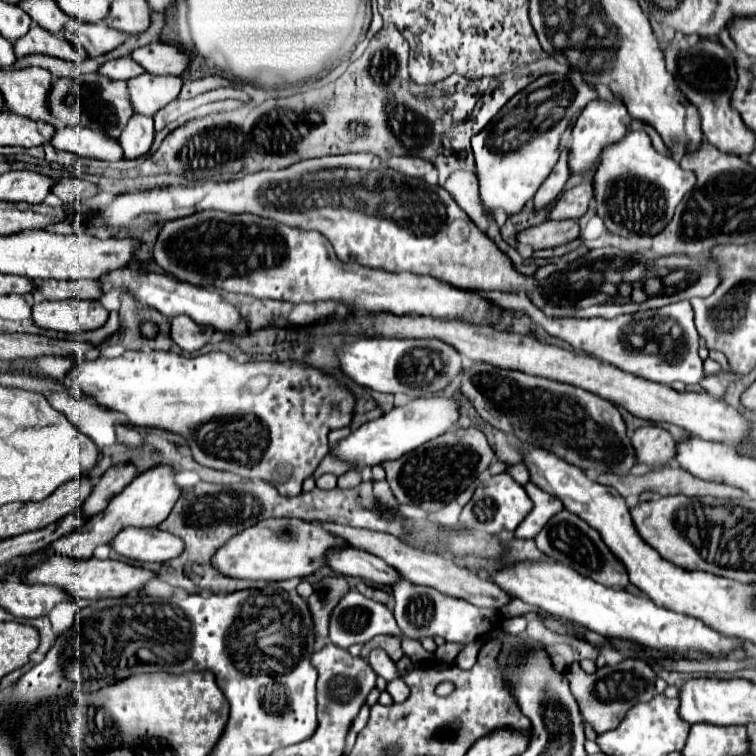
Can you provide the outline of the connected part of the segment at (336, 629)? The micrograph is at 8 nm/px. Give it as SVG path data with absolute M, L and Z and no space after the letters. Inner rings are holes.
M356 589L348 591L340 599L340 603L334 607L334 611L330 613L330 635L328 635L330 641L334 645L346 649L346 647L356 645L356 643L366 643L366 641L370 641L376 635L400 635L392 611L386 605L364 597Z

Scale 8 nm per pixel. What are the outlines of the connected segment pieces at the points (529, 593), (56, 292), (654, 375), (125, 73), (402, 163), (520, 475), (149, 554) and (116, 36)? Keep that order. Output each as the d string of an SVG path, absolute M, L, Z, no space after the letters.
M522 561L498 571L490 571L488 579L504 589L510 597L540 607L542 611L548 611L562 619L574 621L604 637L630 637L632 641L658 651L672 651L676 655L688 653L692 659L698 659L702 653L720 657L730 655L736 649L744 649L744 643L740 639L726 637L698 621L696 617L658 607L648 597L634 597L624 589L610 589L602 583L592 581L590 577L582 577L580 573L558 561Z
M44 281L38 287L38 299L92 299L92 301L100 301L102 299L102 291L98 281Z
M472 291L472 293L488 301L494 301L494 305L502 305L508 309L524 309L524 313L552 337L558 337L570 343L572 349L598 357L626 373L664 385L670 385L674 381L696 385L702 379L702 359L698 357L700 337L694 327L692 307L688 301L672 303L652 311L618 315L614 319L550 319L550 317L542 317L542 313L538 313L538 309L530 305L530 299L522 291L512 291L512 293Z
M128 57L116 59L116 61L108 61L108 63L104 63L100 67L100 75L106 75L110 79L128 81L128 79L134 79L134 77L138 77L142 73L144 73L144 67L140 67L134 59L128 59Z
M392 157L388 161L388 165L410 177L424 177L428 171L434 169L434 165L430 161L420 159L420 157Z
M520 463L520 465L512 465L512 467L508 469L508 473L510 473L520 485L526 485L526 483L530 481L530 473L528 473L528 467L526 467L524 463Z
M130 527L118 533L118 537L112 541L112 549L116 549L120 555L126 555L128 559L164 563L168 559L178 557L184 551L184 541L158 527Z
M74 19L68 21L64 37L74 45L84 47L90 57L106 55L126 41L124 33L118 33L116 29L110 29L108 25L88 25Z

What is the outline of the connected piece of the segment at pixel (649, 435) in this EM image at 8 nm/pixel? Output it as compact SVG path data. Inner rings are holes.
M644 425L632 435L632 447L636 453L636 463L644 465L664 465L676 457L674 437L656 425Z

